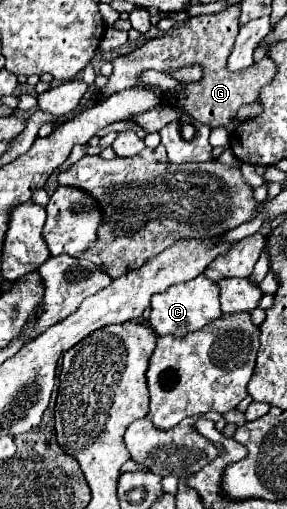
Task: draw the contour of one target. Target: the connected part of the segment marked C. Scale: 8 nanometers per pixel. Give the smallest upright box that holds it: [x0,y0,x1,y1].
[150,275,220,337]

